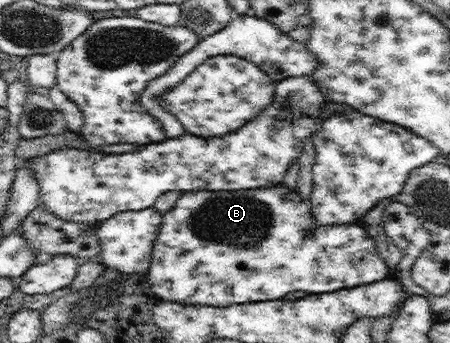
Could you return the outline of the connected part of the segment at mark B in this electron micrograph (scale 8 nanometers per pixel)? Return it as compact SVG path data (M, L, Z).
M284 184L272 188L259 190L235 191L196 191L180 196L173 209L166 211L163 216L157 240L153 242L152 258L146 273L150 290L159 300L164 302L177 302L198 306L227 307L233 304L278 300L291 291L306 291L309 294L324 294L345 288L357 287L368 283L375 283L391 276L392 270L385 260L377 253L377 246L365 229L358 223L345 225L325 225L315 228L310 198L299 195L297 190L291 190Z

